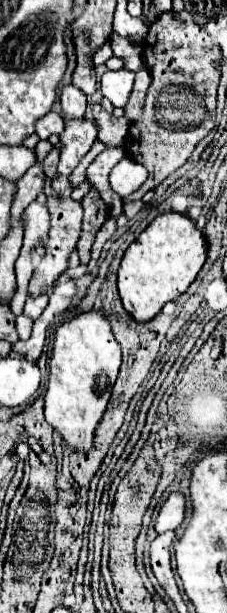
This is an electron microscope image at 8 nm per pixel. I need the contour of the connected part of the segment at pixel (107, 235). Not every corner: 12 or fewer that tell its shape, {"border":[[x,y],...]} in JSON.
{"border":[[109,217],[97,232],[87,265],[96,272],[103,245],[117,229],[116,217]]}

